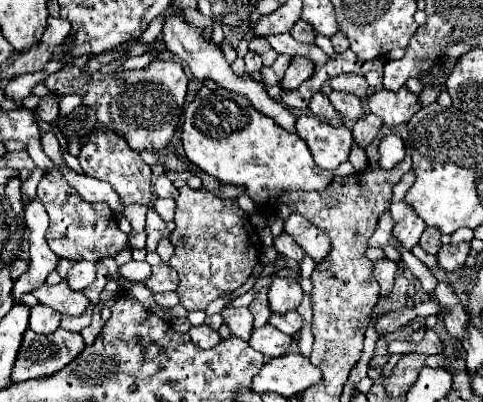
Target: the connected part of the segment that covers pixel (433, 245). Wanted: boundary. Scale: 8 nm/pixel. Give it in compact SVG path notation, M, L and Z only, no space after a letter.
M426 227L426 231L424 231L424 233L422 233L422 237L420 237L420 245L422 245L422 249L424 249L426 253L436 255L436 253L438 253L438 249L442 247L438 229L430 229L430 227Z

